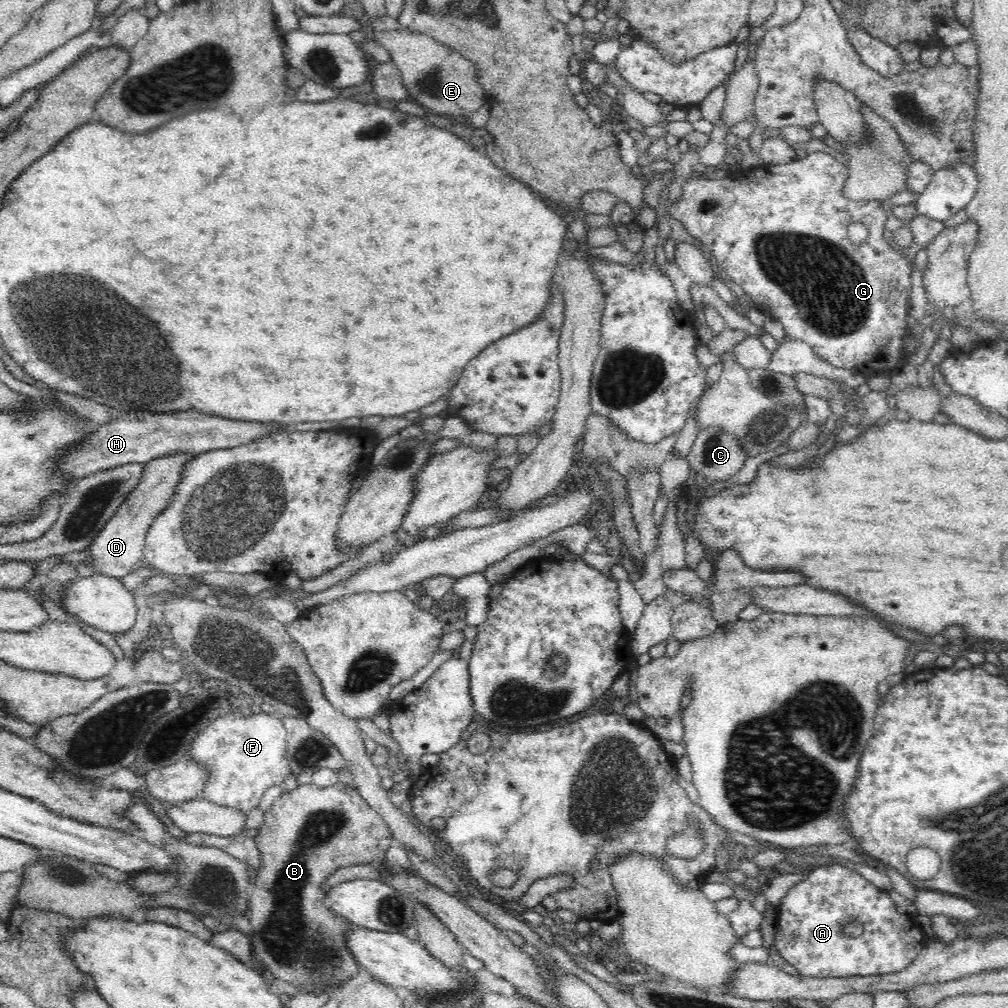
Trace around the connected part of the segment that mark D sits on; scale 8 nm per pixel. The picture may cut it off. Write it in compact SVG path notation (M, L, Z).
M184 453L167 455L144 465L142 481L97 534L93 542L83 550L92 557L92 570L95 573L122 578L132 573L137 564L143 561L146 533L154 519L172 500L176 486L182 480L181 474L184 466L192 458L196 458L196 456Z

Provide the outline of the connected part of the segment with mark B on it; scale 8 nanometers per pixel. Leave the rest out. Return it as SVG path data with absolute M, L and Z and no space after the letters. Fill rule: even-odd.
M338 781L332 786L319 787L314 783L298 785L295 789L282 793L274 802L273 805L263 813L262 826L258 828L258 835L255 837L259 851L261 852L261 861L263 866L257 870L255 883L250 887L249 899L249 914L254 932L250 934L251 944L253 947L252 954L254 958L253 964L258 966L261 971L265 973L270 972L273 978L282 981L287 981L298 987L307 986L314 990L314 994L328 992L330 995L339 995L336 990L340 990L341 984L344 984L345 989L348 990L347 983L360 972L360 963L356 961L354 955L350 951L350 947L346 945L346 932L351 930L352 924L348 924L344 918L340 916L334 917L332 910L326 906L326 894L321 886L323 882L332 874L337 868L347 867L348 865L366 864L375 861L383 861L386 857L386 850L391 845L395 844L394 838L391 835L389 826L386 821L380 816L362 797L361 794L348 783Z

